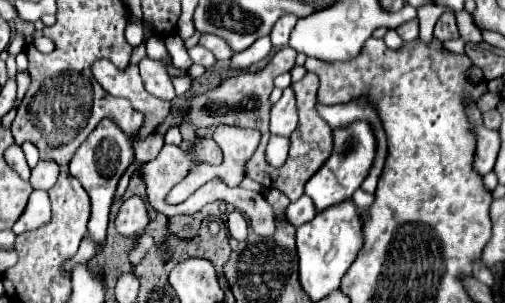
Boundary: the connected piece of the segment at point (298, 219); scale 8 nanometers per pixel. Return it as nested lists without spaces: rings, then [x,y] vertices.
[[[300,196],[294,204],[290,204],[284,212],[286,220],[292,224],[292,226],[302,226],[306,222],[310,222],[316,212],[314,212],[314,206],[312,206],[312,200],[306,198],[306,196]]]

